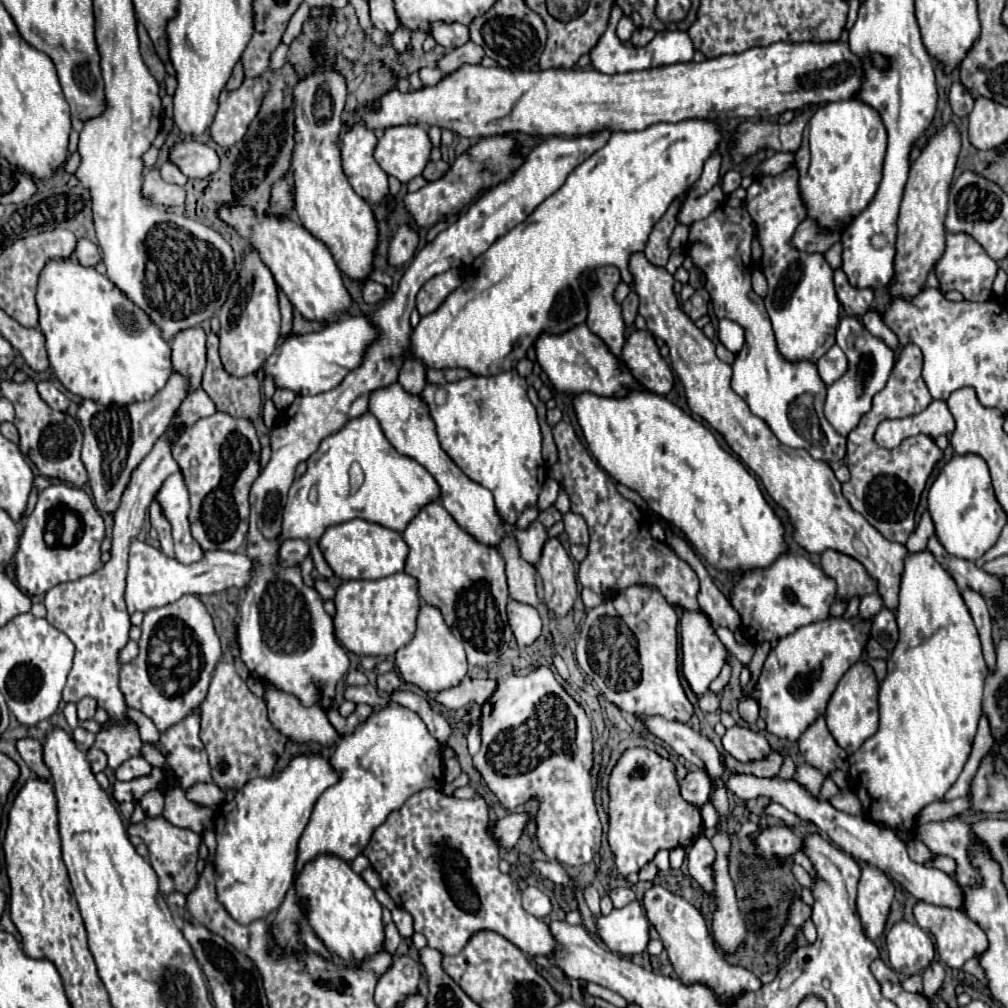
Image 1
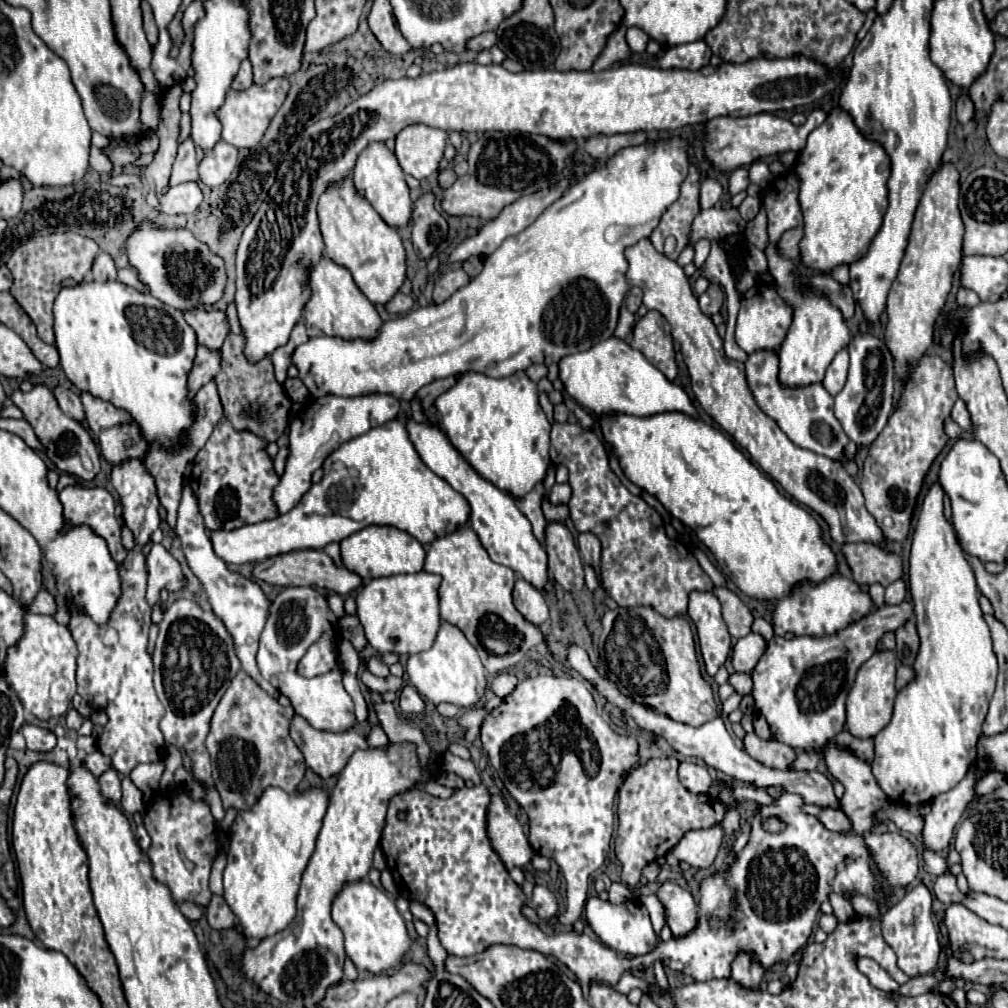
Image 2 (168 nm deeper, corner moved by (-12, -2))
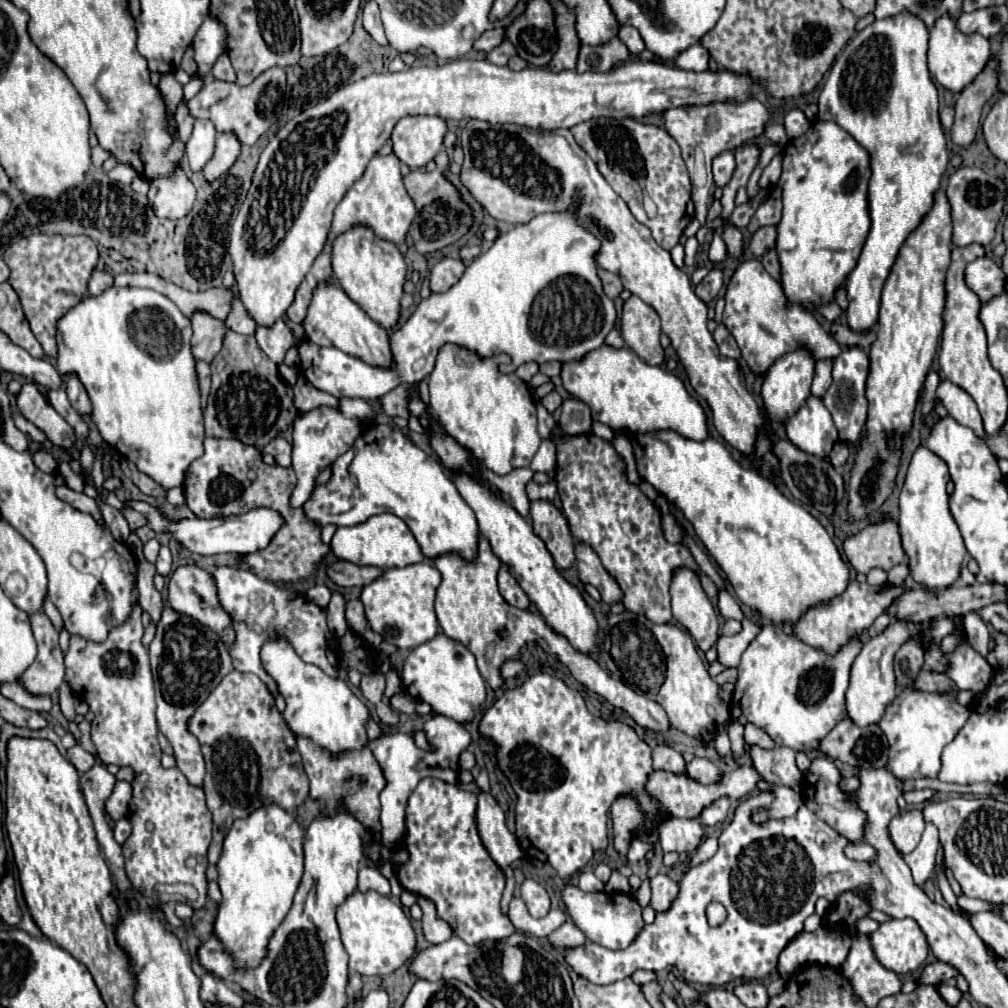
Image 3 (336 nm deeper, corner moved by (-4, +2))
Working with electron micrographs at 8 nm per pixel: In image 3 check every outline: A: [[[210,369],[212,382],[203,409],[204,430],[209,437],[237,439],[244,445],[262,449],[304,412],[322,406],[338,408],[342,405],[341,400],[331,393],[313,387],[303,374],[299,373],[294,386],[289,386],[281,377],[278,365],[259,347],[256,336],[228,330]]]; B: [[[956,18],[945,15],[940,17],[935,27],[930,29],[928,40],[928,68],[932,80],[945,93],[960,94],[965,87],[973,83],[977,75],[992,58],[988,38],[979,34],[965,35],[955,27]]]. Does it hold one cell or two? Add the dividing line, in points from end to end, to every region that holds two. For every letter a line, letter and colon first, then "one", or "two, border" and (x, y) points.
A: two, border (292, 386), (293, 404), (302, 413)
B: one

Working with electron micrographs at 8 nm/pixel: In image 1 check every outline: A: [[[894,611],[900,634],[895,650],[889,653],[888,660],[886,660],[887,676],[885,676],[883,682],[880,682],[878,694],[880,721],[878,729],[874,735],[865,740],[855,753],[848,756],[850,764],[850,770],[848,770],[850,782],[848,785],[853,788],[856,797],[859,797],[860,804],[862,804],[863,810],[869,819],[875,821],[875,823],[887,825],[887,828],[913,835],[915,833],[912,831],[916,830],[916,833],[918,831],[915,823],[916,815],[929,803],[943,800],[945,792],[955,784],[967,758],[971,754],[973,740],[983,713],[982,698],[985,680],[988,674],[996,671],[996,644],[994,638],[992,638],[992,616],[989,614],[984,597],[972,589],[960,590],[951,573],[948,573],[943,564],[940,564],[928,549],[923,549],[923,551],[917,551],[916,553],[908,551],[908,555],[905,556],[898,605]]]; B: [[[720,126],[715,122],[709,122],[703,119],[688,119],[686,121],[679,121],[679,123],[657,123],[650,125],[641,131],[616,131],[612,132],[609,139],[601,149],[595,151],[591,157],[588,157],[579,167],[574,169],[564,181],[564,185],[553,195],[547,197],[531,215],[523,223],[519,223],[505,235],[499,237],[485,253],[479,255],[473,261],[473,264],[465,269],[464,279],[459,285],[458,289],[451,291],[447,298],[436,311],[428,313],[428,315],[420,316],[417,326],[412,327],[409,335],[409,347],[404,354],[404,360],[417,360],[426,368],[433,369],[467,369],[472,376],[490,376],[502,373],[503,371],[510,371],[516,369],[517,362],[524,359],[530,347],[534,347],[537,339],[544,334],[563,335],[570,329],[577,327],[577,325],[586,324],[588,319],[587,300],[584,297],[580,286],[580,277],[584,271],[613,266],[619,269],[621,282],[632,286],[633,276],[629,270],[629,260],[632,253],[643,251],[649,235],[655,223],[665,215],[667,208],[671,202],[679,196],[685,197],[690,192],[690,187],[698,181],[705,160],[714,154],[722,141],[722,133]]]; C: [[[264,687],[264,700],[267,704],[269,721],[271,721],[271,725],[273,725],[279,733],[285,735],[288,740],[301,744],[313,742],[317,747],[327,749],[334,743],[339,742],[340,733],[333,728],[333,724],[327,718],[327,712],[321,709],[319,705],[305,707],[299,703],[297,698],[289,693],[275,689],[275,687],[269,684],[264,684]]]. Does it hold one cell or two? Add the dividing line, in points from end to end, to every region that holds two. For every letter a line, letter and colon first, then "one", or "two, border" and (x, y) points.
A: two, border (962, 590), (962, 599), (978, 633), (981, 652), (986, 667), (990, 672)
B: one
C: one

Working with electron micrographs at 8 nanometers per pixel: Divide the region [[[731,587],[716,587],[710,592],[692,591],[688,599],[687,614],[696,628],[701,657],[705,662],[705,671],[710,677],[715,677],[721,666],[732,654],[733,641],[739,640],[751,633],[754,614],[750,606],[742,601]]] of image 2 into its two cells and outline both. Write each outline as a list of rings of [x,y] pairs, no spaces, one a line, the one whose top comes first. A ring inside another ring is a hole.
[[[714,586],[710,593],[719,599],[723,620],[727,624],[732,640],[736,641],[752,632],[751,627],[755,613],[750,610],[748,604],[735,594],[734,590],[731,587]]]
[[[692,591],[687,614],[696,628],[705,671],[715,677],[732,654],[733,640],[722,617],[719,599],[710,592]]]

